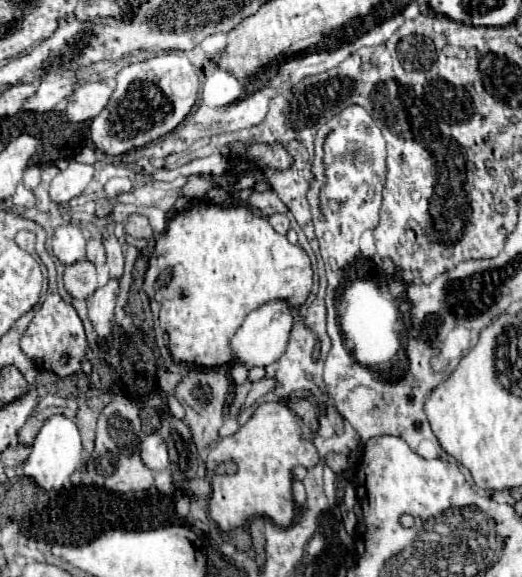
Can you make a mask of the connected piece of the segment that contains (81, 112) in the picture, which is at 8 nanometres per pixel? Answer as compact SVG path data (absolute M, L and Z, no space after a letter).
M85 82L69 98L65 116L71 122L85 122L95 118L109 102L113 86L109 82Z

